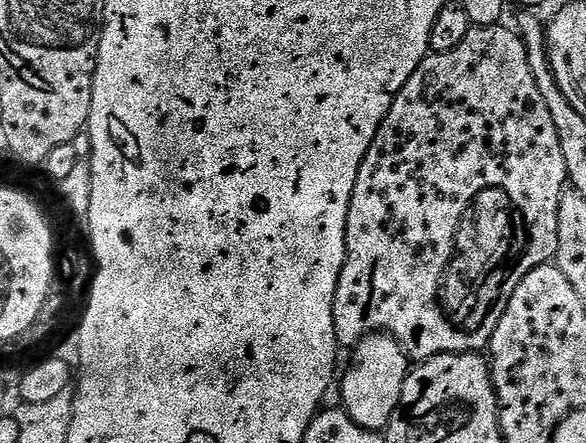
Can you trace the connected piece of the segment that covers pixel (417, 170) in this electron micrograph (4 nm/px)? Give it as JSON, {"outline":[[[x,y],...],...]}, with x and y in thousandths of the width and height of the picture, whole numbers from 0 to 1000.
{"outline":[[[865,54],[805,59],[804,70],[794,81],[794,90],[787,90],[787,99],[780,99],[780,108],[751,122],[730,120],[729,133],[715,147],[712,163],[705,163],[705,172],[698,172],[691,199],[684,199],[684,208],[671,226],[657,271],[647,282],[647,296],[630,334],[630,343],[609,388],[609,415],[602,424],[602,442],[596,460],[596,488],[592,490],[592,585],[582,605],[575,659],[568,677],[568,731],[572,734],[572,756],[580,783],[604,786],[628,754],[652,749],[666,754],[695,799],[696,810],[701,813],[727,813],[747,799],[800,799],[829,792],[841,749],[869,686],[869,668],[875,668],[875,659],[882,659],[882,641],[889,641],[889,632],[896,632],[896,623],[903,623],[903,614],[910,614],[910,605],[935,598],[954,571],[954,456],[961,449],[969,420],[964,352],[957,345],[957,316],[951,316],[951,289],[944,280],[944,262],[937,262],[937,242],[930,237],[923,205],[918,203],[916,187],[910,183],[910,163],[903,163],[903,126],[896,117],[896,99],[886,88],[884,74],[874,61],[870,68]]]}

